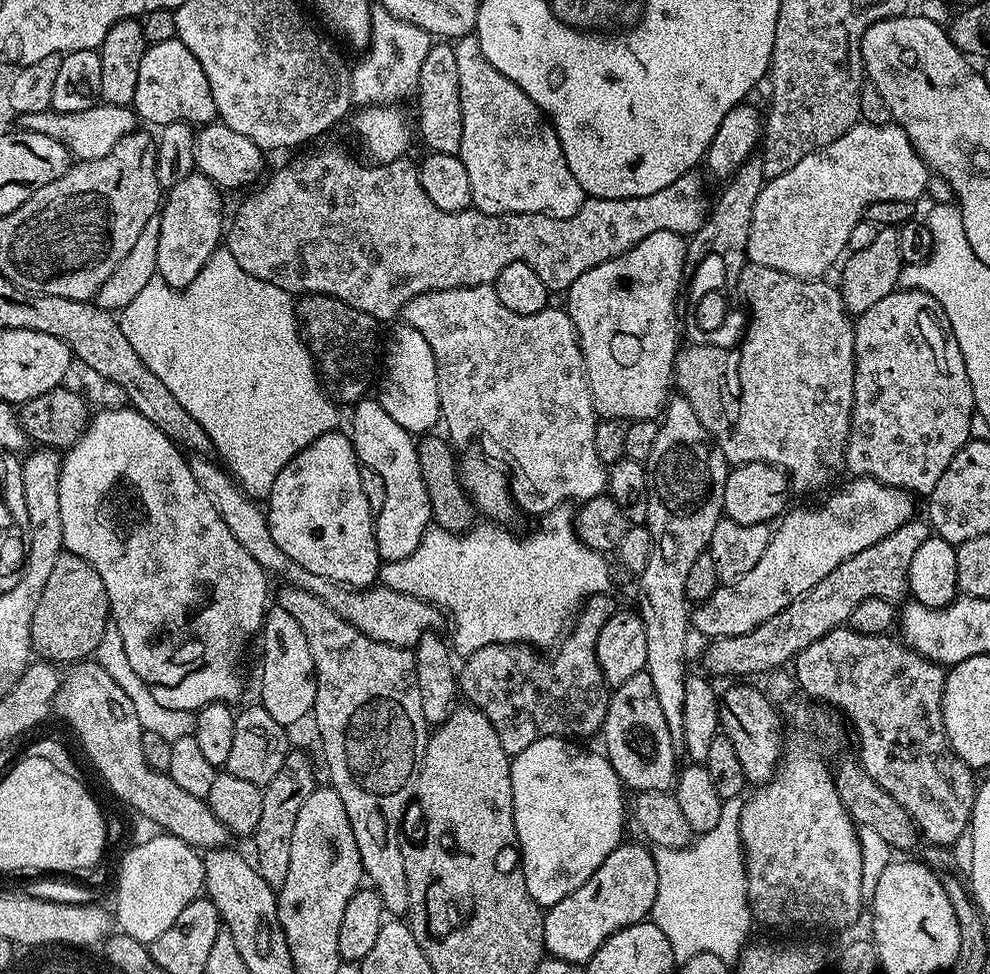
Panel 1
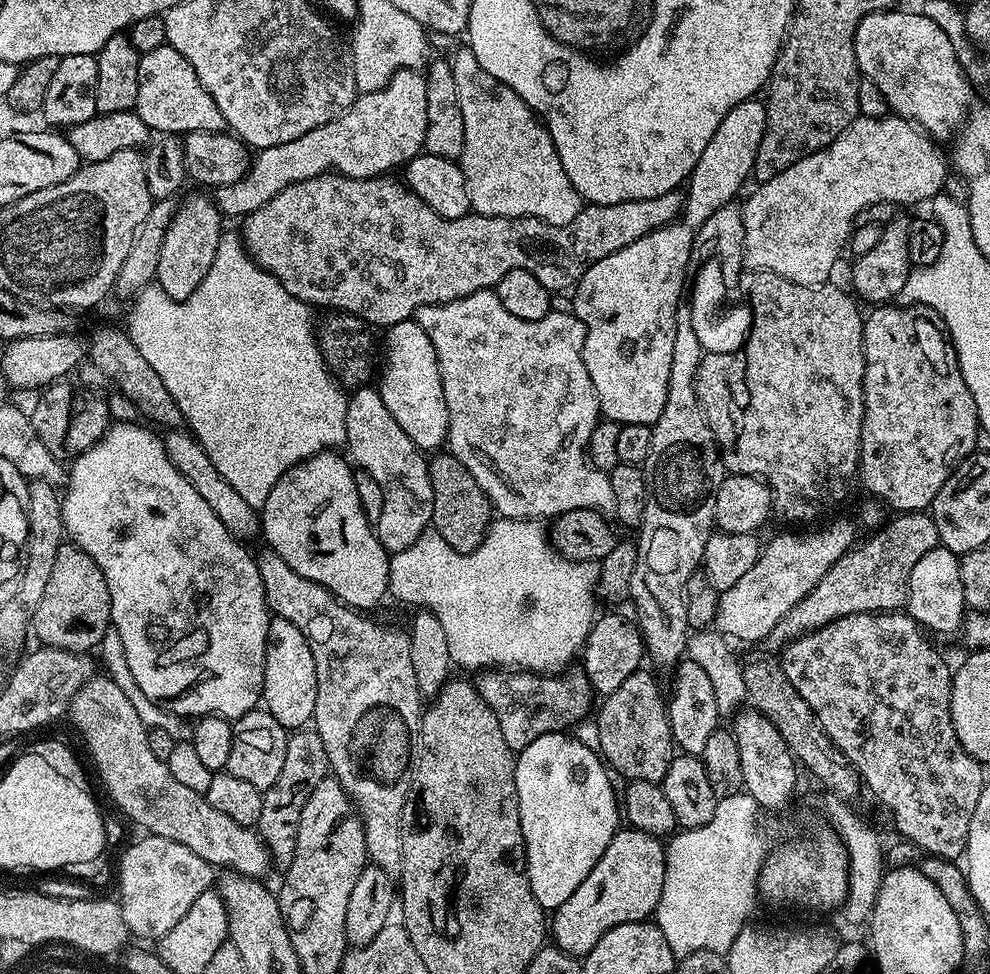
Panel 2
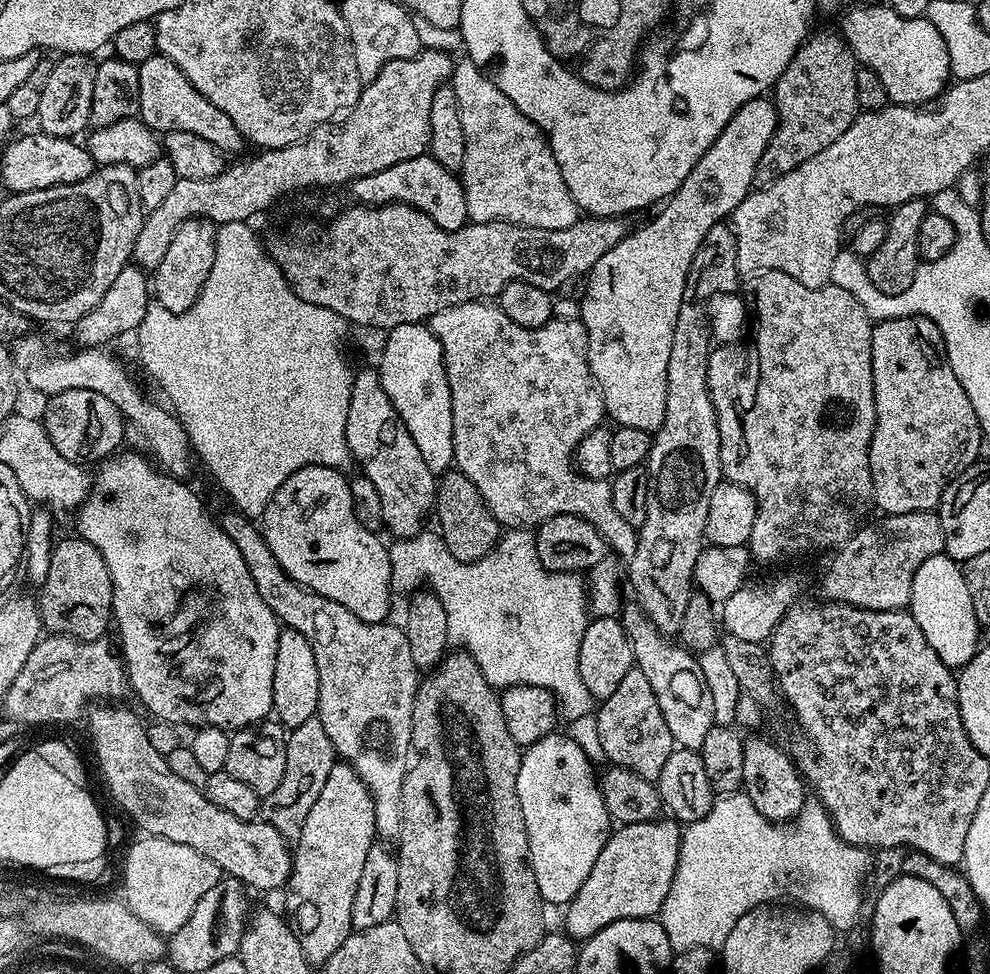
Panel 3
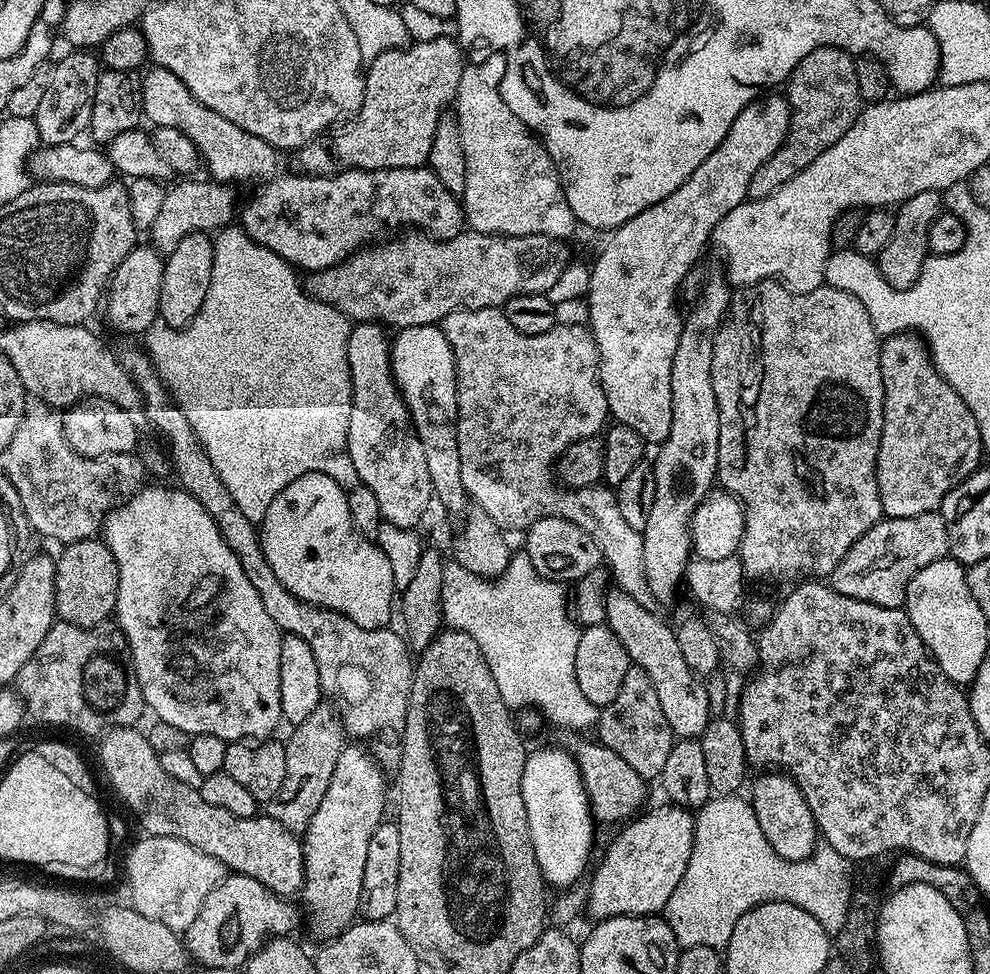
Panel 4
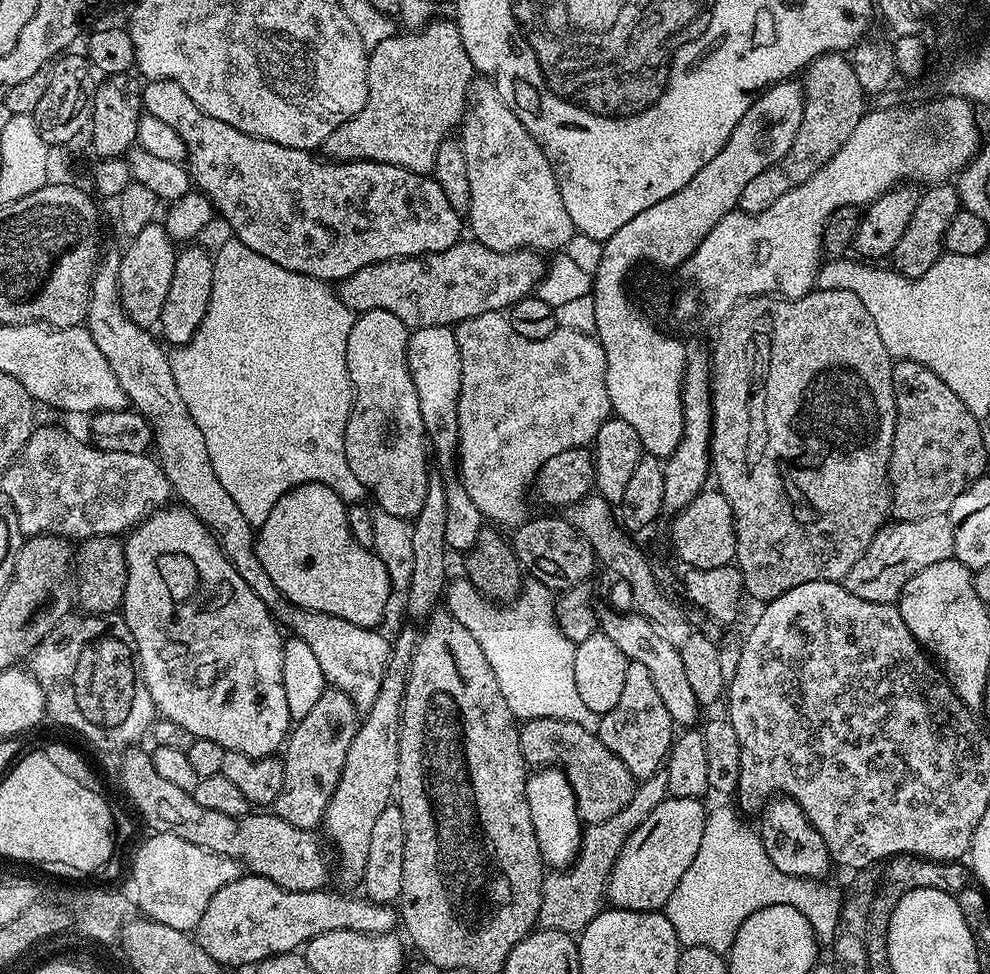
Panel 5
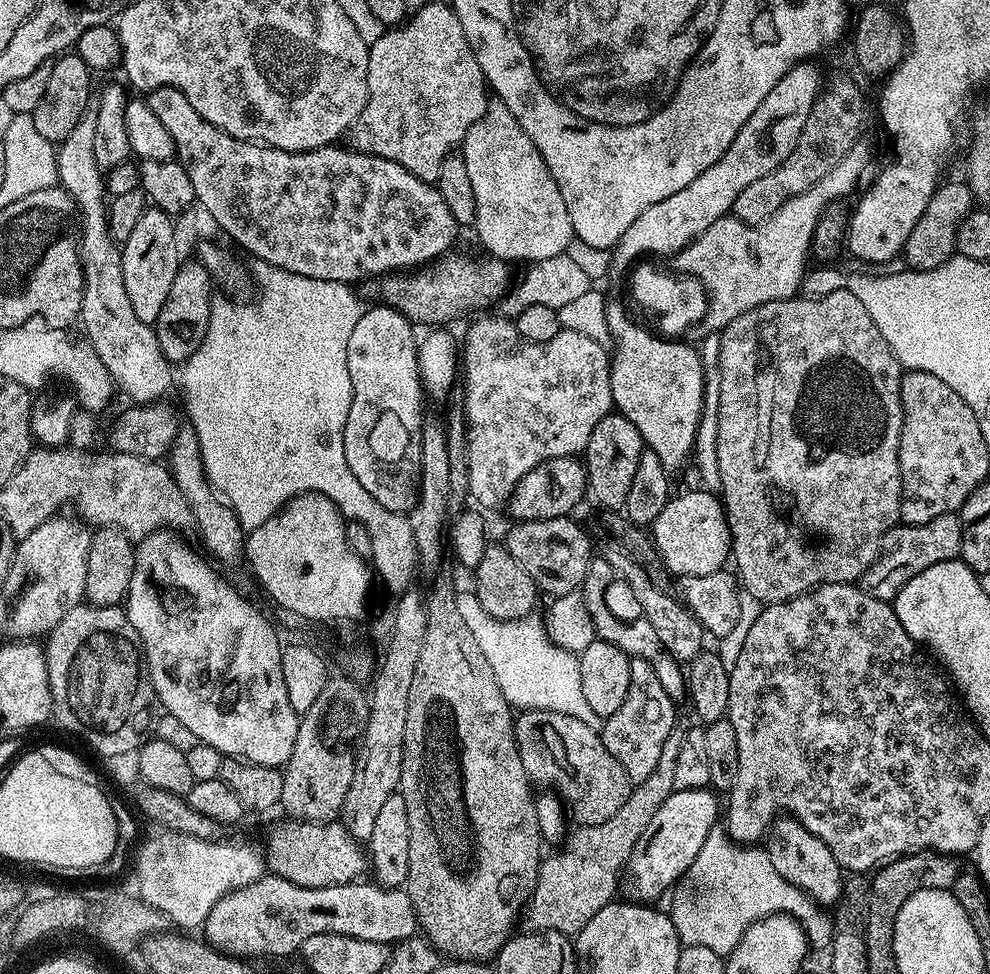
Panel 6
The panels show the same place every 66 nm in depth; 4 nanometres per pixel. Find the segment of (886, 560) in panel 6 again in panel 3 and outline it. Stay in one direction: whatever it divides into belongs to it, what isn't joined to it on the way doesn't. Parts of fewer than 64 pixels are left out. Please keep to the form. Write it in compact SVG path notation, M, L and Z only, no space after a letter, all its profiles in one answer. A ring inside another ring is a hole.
M933 510L885 515L880 519L884 520L857 527L833 555L837 556L829 562L824 572L825 601L883 612L898 612L908 608L910 586L914 586L914 574L918 574L918 566L922 566L926 558L944 552L940 514Z

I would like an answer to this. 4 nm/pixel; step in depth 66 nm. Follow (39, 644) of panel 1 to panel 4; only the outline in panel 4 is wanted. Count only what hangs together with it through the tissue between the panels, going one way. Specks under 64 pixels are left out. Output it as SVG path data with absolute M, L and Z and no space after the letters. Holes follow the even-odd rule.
M103 539L79 540L63 545L56 562L56 615L63 623L94 628L105 623L116 611L118 562Z

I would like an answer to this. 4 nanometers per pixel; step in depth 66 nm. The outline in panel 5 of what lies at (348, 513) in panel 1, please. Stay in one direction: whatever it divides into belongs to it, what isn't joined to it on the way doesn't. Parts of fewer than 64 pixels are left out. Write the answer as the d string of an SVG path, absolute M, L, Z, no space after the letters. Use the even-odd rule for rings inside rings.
M300 484L297 488L292 488L286 494L282 494L282 498L278 498L278 502L274 502L274 506L270 510L270 518L266 518L266 522L259 525L256 532L258 562L262 562L262 570L266 570L266 574L270 574L270 582L274 582L276 589L291 604L296 604L298 607L306 610L321 612L322 614L334 614L334 618L342 618L346 622L354 622L354 626L379 629L381 627L380 623L384 620L384 611L388 608L388 599L394 596L394 589L390 578L386 574L386 566L382 566L382 562L376 557L375 551L368 546L363 548L356 541L356 536L352 533L351 526L348 525L348 512L344 508L347 508L346 501L333 488L325 484Z

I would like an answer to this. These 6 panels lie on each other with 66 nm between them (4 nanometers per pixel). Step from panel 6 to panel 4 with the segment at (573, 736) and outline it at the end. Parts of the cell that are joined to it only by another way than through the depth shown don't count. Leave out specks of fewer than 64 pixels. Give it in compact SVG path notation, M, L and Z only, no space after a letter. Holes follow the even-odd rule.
M580 734L573 736L576 737L566 744L566 748L575 758L576 765L580 767L593 817L604 824L619 825L621 822L631 821L645 807L644 795L647 794L649 785L623 758L618 758L618 754L614 754L614 750L610 750L605 744L595 739L584 741L580 737L583 735Z

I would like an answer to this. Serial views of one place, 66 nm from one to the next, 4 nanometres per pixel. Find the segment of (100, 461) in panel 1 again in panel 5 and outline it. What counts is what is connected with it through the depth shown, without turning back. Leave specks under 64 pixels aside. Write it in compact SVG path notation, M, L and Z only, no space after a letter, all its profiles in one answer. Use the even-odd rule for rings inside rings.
M161 506L151 515L145 516L127 533L123 541L128 581L124 591L122 615L126 626L130 626L130 634L134 634L136 659L146 690L150 690L150 698L156 703L156 711L163 719L178 722L178 726L186 726L186 730L190 730L192 737L197 740L218 742L218 746L222 746L225 752L241 752L247 756L270 756L279 753L290 735L290 725L293 723L290 706L286 706L286 690L282 686L282 650L285 637L280 636L281 625L262 602L262 598L258 598L258 594L254 594L254 590L246 586L242 574L234 570L211 530L189 508L172 507Z

